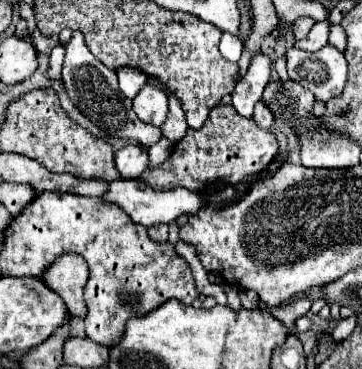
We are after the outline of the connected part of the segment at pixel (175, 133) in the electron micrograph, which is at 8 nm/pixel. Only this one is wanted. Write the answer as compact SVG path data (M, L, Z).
M149 76L149 84L159 86L169 98L169 118L167 118L167 124L163 124L161 130L163 130L163 136L169 136L169 140L173 140L173 143L177 144L187 134L187 128L189 128L185 112L181 108L181 102L159 78Z

